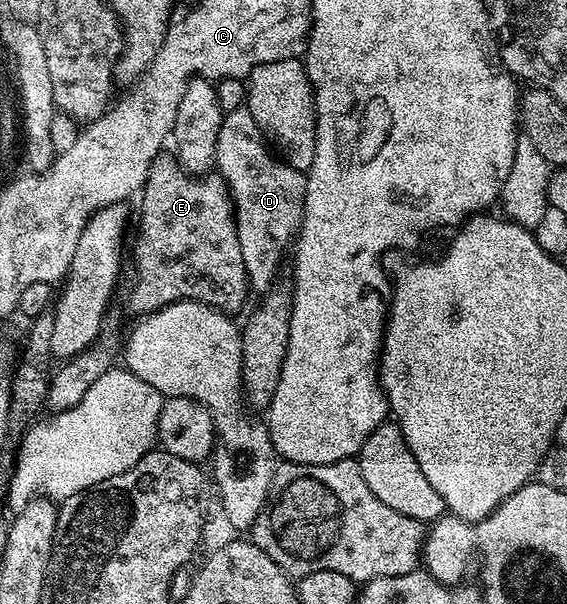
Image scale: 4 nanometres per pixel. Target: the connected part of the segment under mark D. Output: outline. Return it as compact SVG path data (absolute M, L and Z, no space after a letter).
M248 106L222 114L215 171L225 180L233 198L239 249L243 253L250 288L257 293L271 291L278 282L285 250L288 247L290 250L301 230L305 216L306 172L291 169L291 165L274 154L259 125L255 125L255 117L251 117Z

